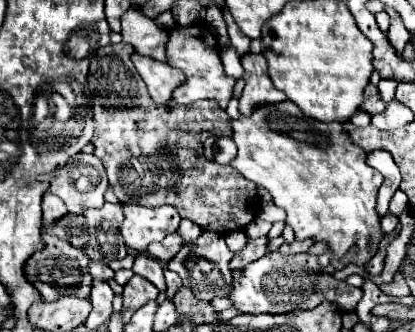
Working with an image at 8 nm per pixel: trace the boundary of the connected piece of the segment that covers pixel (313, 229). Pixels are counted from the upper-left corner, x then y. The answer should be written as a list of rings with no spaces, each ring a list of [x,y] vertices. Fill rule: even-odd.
[[[290,101],[274,105],[266,103],[262,107],[256,107],[252,115],[240,115],[238,119],[230,121],[230,125],[232,141],[238,147],[238,155],[230,161],[230,165],[234,165],[234,169],[238,169],[248,181],[264,187],[272,195],[272,201],[278,207],[286,209],[286,223],[294,229],[296,237],[300,241],[326,241],[330,251],[334,251],[332,265],[336,269],[342,269],[346,263],[364,267],[364,263],[376,253],[378,243],[384,237],[380,229],[380,217],[374,211],[382,175],[366,163],[366,153],[350,141],[350,137],[344,133],[344,127],[340,123],[320,123],[304,117],[300,115],[300,109]],[[352,245],[358,245],[358,253],[346,257]]]

